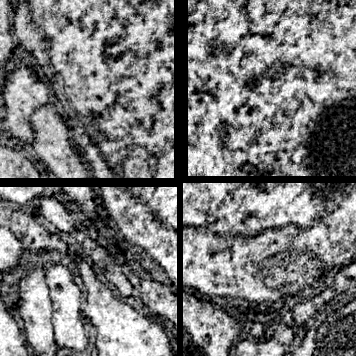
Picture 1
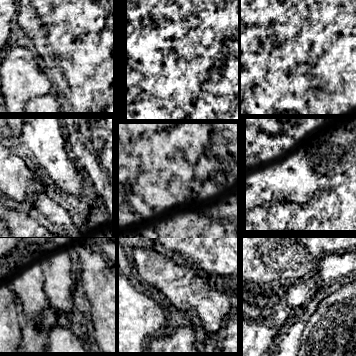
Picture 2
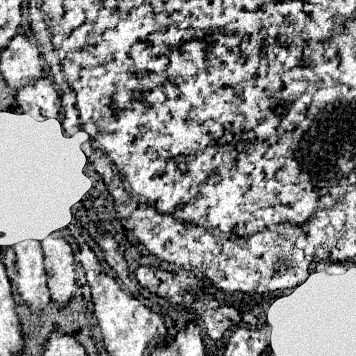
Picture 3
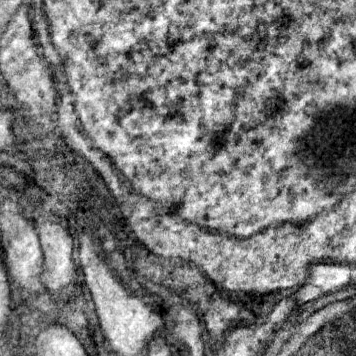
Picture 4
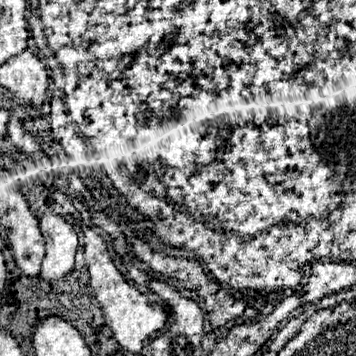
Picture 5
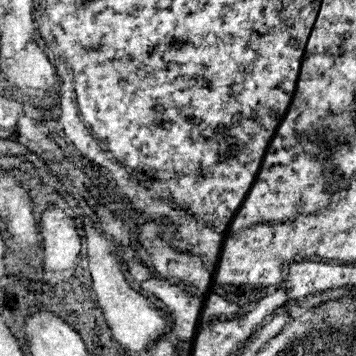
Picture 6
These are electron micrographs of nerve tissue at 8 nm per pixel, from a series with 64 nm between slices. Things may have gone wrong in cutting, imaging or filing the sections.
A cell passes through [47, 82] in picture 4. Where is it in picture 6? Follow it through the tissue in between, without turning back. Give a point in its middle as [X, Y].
[31, 69]

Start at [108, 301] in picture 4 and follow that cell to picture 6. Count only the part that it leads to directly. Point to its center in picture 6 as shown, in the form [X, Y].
[133, 318]

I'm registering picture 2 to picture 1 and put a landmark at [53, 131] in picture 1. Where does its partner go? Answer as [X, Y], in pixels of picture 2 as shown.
[54, 140]

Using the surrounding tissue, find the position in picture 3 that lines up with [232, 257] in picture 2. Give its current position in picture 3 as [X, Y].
[238, 278]

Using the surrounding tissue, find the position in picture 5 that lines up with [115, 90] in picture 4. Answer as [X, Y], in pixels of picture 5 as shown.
[110, 92]

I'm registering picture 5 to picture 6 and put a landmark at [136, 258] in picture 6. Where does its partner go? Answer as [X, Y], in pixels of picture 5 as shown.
[132, 253]

